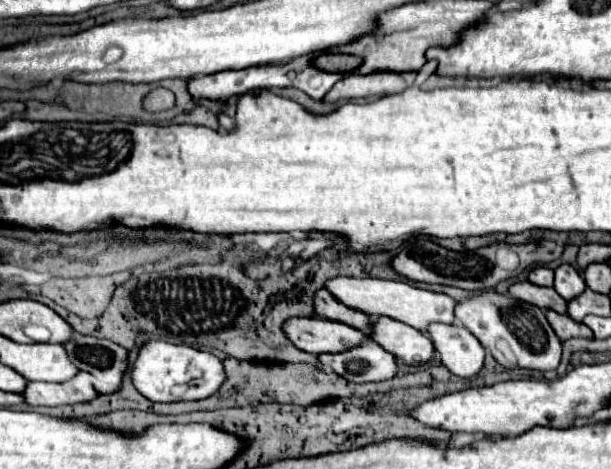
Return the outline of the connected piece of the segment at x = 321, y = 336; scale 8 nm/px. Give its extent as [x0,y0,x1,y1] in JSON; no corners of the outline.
[284,317,370,355]

